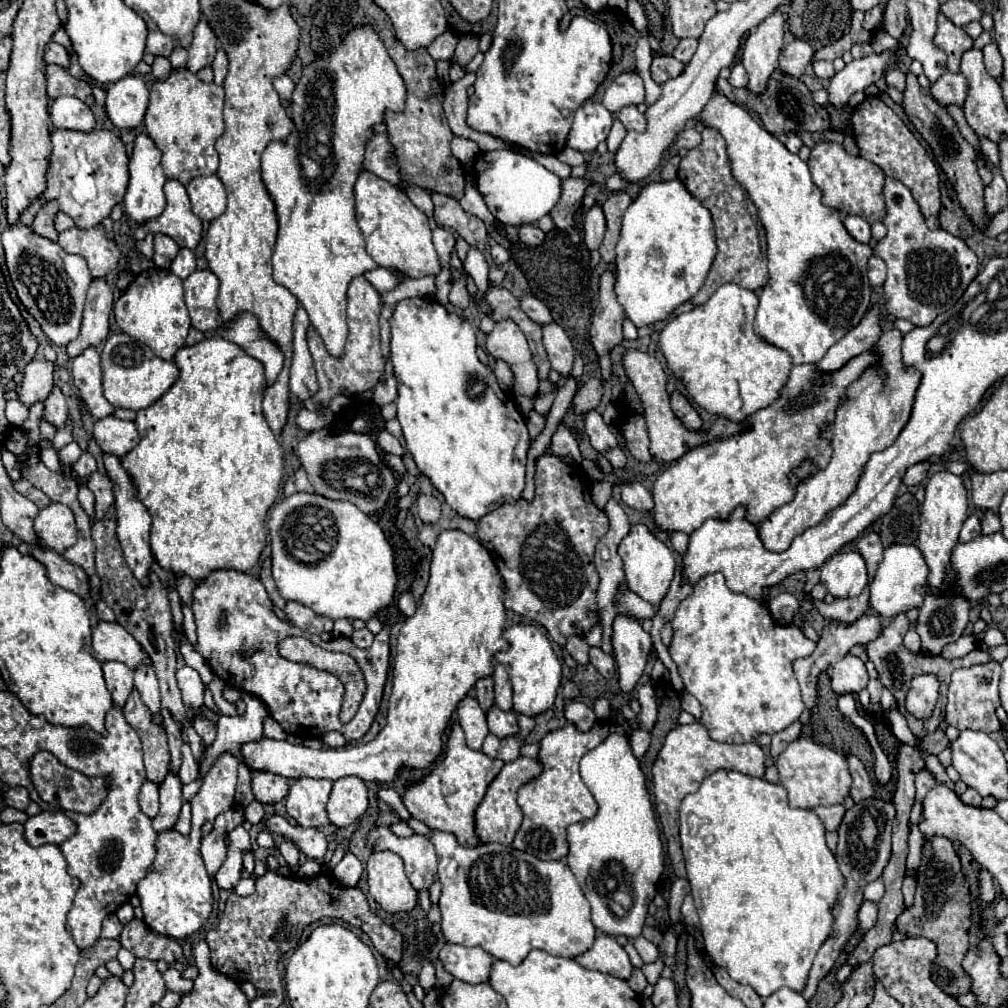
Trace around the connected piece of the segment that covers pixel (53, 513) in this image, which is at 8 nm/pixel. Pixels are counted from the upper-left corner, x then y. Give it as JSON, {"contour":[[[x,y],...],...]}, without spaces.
{"contour":[[[51,504],[39,510],[35,518],[35,534],[37,538],[51,550],[63,552],[77,540],[77,528],[73,512],[65,504]]]}

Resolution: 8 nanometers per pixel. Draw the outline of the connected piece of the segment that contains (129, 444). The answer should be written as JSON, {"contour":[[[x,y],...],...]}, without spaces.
{"contour":[[[115,416],[97,420],[93,438],[105,454],[113,454],[117,458],[123,458],[139,442],[135,424],[127,422],[127,420],[119,420]]]}

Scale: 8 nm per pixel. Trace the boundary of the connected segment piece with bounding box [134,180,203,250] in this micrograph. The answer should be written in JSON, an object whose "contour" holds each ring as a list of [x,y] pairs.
{"contour":[[[167,180],[165,196],[167,196],[167,206],[163,214],[147,222],[145,226],[139,226],[134,233],[134,242],[144,239],[147,232],[153,232],[153,234],[171,236],[179,248],[195,250],[203,236],[203,222],[199,216],[191,212],[185,186],[181,182]]]}

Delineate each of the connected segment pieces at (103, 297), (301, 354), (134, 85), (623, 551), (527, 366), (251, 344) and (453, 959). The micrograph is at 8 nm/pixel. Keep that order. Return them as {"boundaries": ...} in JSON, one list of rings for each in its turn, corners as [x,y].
{"boundaries":[[[[93,280],[87,292],[87,304],[81,322],[81,334],[67,344],[67,356],[75,358],[89,346],[105,342],[109,336],[109,316],[113,312],[113,294],[105,280]]],[[[303,306],[297,308],[293,320],[293,362],[291,362],[291,380],[289,388],[299,400],[309,400],[319,392],[319,384],[313,370],[313,360],[305,342],[305,332],[309,326],[309,316]]],[[[125,76],[119,82],[103,86],[103,90],[107,92],[105,112],[113,126],[131,130],[143,122],[149,90],[139,76]]],[[[639,524],[639,526],[633,526],[631,532],[627,534],[627,538],[623,538],[623,542],[619,544],[619,556],[623,560],[623,572],[625,572],[627,588],[657,608],[659,602],[665,598],[669,584],[675,576],[673,552],[661,540],[657,540],[649,532],[647,526]]],[[[501,320],[495,324],[493,332],[487,334],[485,350],[495,358],[507,362],[513,372],[513,392],[519,396],[535,398],[539,392],[539,376],[529,350],[525,334],[511,320]]],[[[241,314],[231,328],[217,328],[217,334],[235,342],[237,346],[241,346],[249,356],[257,358],[263,366],[265,366],[265,376],[267,382],[271,384],[277,374],[283,368],[283,354],[281,350],[265,338],[265,334],[259,330],[257,318],[251,314]]],[[[445,944],[439,952],[443,968],[451,972],[455,978],[467,984],[489,982],[493,956],[483,948],[467,948],[459,944]]]]}

